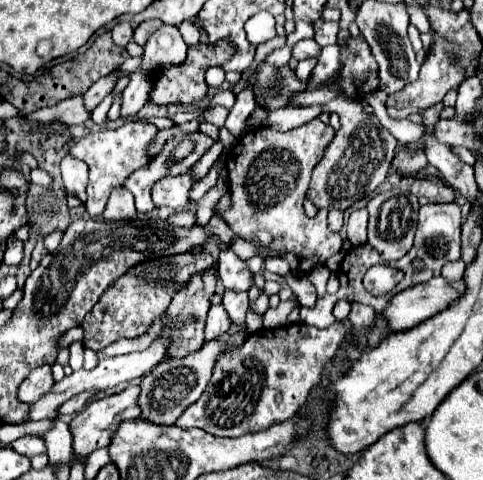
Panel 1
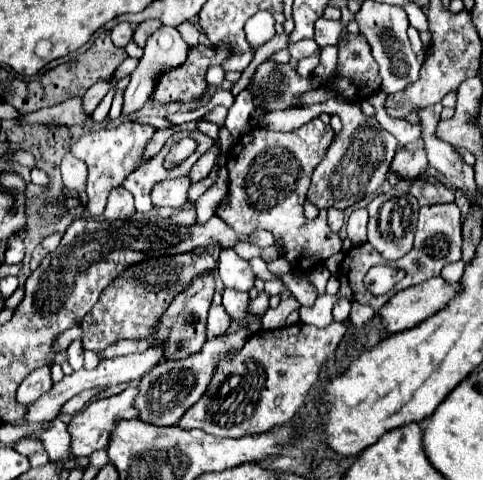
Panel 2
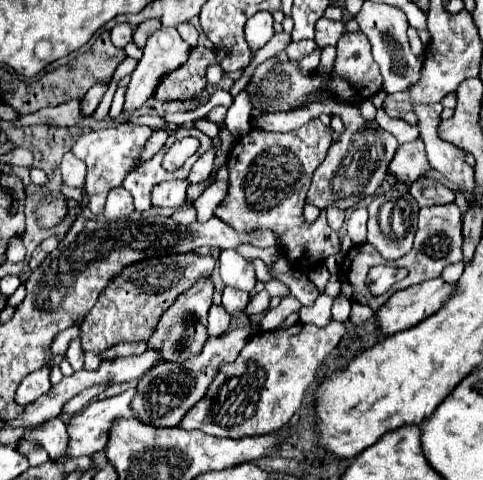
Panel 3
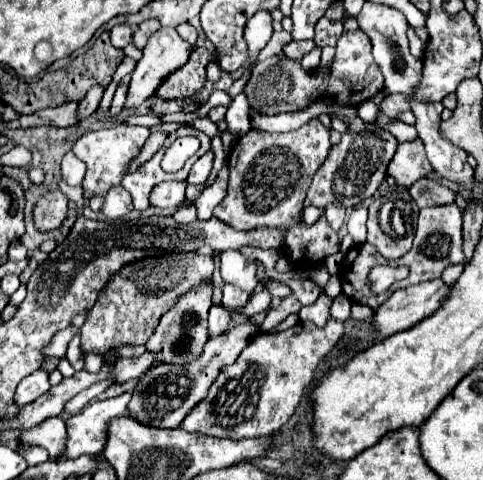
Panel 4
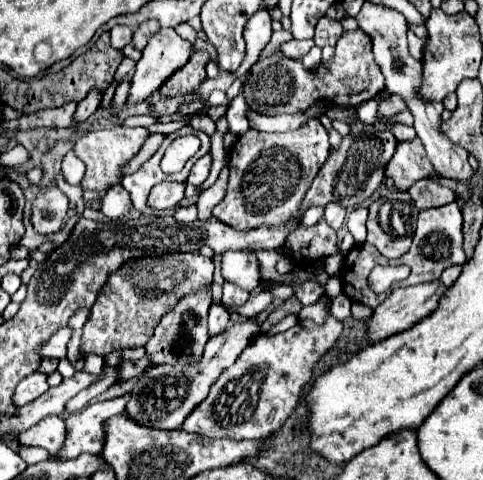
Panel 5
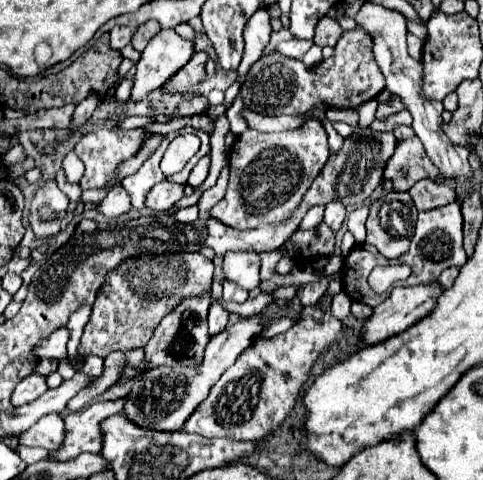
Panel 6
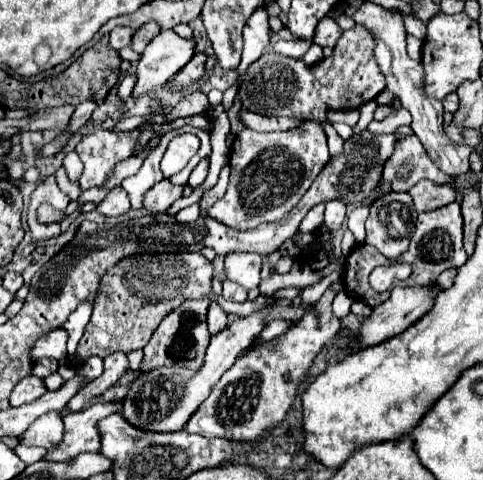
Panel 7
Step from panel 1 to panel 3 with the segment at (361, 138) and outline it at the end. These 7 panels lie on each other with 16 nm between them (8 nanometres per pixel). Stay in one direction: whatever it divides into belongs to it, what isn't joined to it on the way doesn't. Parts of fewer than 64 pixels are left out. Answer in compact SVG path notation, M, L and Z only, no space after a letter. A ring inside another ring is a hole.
M330 98L320 104L322 114L338 114L342 118L344 130L340 132L340 138L330 146L324 162L316 168L312 176L312 184L306 196L306 202L314 204L316 208L350 208L364 200L366 196L372 196L378 186L386 180L388 164L392 162L392 156L396 154L398 140L388 134L384 128L378 126L376 120L366 120L360 114L360 106L348 104L340 98Z

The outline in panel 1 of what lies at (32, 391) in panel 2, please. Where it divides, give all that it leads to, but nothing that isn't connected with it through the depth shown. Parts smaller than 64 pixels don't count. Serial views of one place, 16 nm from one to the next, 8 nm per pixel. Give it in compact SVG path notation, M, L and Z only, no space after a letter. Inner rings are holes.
M40 366L36 370L32 370L28 374L28 378L24 380L24 384L20 384L20 400L34 404L38 402L46 392L50 392L50 388L54 386L54 378L52 378L52 370L50 366Z

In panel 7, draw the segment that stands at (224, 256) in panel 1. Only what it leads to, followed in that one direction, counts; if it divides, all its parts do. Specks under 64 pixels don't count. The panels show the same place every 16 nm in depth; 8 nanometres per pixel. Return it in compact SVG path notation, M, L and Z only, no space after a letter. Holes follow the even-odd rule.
M230 252L224 260L224 276L238 282L242 288L252 290L260 284L260 254L240 254Z

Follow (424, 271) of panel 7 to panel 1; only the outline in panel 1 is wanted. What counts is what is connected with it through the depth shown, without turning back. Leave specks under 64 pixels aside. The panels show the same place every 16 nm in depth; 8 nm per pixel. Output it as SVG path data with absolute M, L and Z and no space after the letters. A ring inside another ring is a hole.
M424 204L420 208L420 216L418 216L418 230L416 230L416 238L414 238L414 246L412 250L394 262L396 268L402 268L404 272L404 280L402 284L398 284L398 290L406 290L410 286L416 286L420 282L426 282L434 276L440 276L440 268L446 264L446 262L452 262L452 260L458 260L460 258L460 208L458 204ZM414 258L422 258L424 260L424 270L422 272L414 272L410 262Z

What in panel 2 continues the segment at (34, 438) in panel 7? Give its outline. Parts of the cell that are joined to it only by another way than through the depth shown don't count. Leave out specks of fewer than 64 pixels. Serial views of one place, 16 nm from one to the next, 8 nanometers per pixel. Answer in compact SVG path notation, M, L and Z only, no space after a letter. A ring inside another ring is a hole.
M54 418L50 428L46 432L38 432L38 434L32 434L32 436L38 436L44 446L46 446L46 452L50 456L50 462L52 463L65 463L72 458L70 456L70 432L68 432L68 424L62 422L60 418Z

